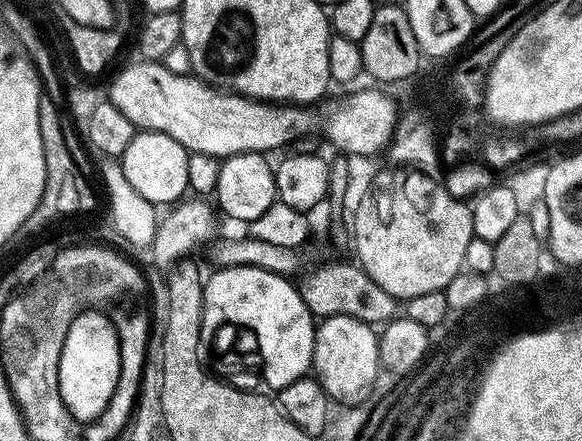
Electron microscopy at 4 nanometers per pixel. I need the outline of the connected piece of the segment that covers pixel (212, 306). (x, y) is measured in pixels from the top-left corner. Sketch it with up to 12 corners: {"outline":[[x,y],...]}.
{"outline":[[284,275],[204,280],[202,340],[259,357],[269,383],[313,366],[315,316]]}

